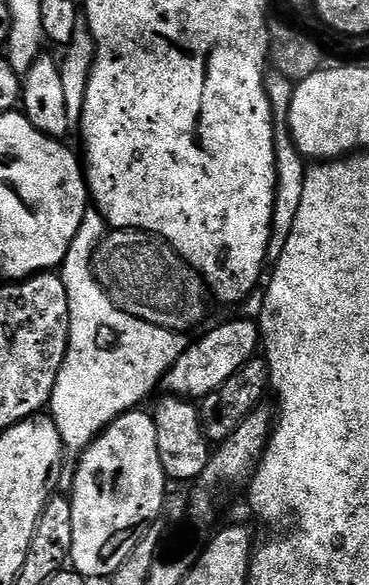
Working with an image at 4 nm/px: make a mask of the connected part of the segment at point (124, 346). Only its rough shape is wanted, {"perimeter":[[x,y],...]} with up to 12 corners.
{"perimeter":[[89,210],[61,265],[67,356],[49,405],[58,491],[187,348],[118,308],[95,277]]}

